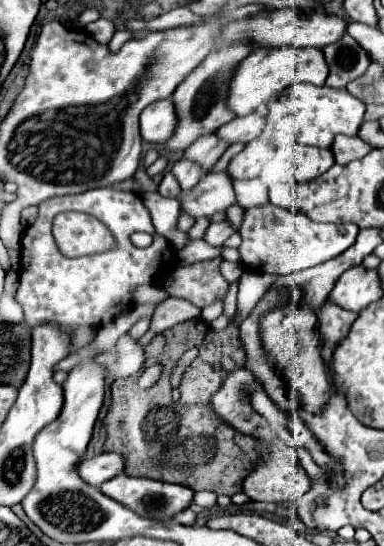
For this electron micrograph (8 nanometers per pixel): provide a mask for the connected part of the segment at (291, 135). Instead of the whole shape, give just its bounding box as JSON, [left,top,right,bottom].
[264,84,366,148]

